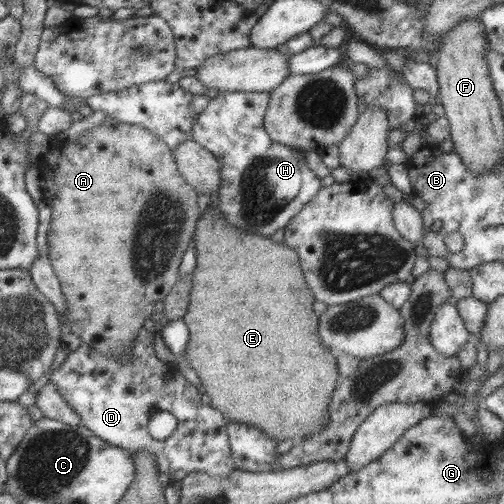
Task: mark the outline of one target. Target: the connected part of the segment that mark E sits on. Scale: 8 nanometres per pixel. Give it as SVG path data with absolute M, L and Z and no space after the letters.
M210 204L197 219L192 243L195 249L196 265L190 274L190 299L182 318L188 330L187 345L185 345L182 356L190 368L196 372L200 384L210 398L209 405L217 409L229 422L251 425L262 430L266 435L277 439L278 442L287 438L296 441L320 429L325 421L328 422L328 398L339 379L335 359L337 355L331 352L329 348L325 348L317 336L318 315L311 309L311 304L315 301L314 296L303 279L295 250L285 246L283 242L274 242L265 235L255 234L233 226L218 209L218 206L212 207Z

